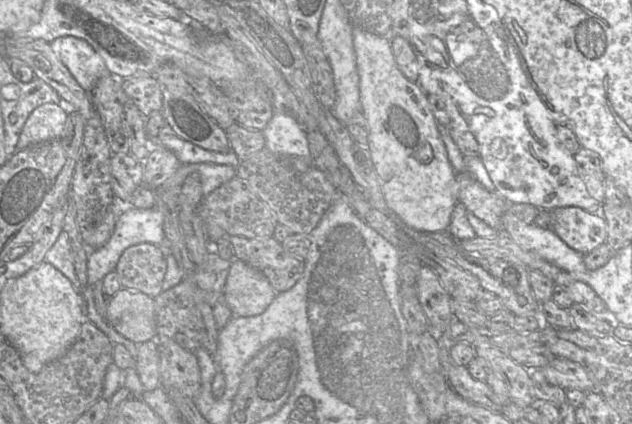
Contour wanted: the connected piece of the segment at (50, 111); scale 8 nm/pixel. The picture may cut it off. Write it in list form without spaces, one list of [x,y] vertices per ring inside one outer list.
[[[59,104],[40,105],[29,115],[21,131],[17,150],[64,138],[70,130],[70,116]]]

